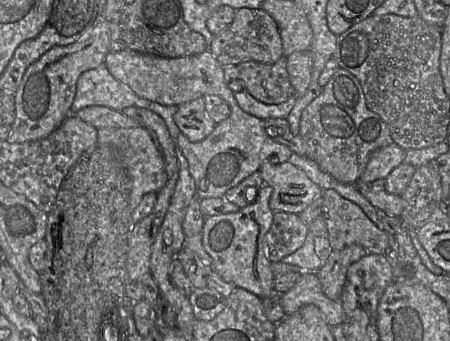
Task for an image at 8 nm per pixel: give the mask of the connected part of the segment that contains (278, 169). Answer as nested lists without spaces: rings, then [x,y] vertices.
[[[264,162],[258,171],[264,183],[272,188],[269,207],[272,212],[300,214],[323,194],[306,173],[289,162]]]

